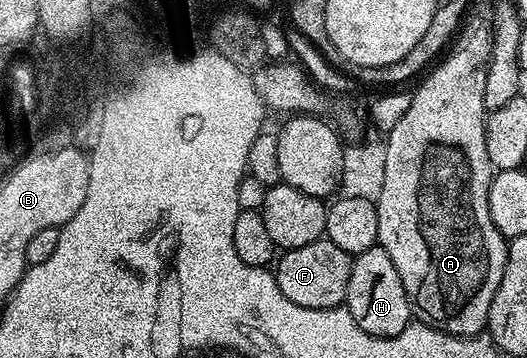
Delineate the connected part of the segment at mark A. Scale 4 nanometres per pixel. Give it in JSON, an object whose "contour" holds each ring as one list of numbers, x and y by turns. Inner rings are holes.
{"contour":[[472,17,461,26,456,37,458,42,455,43,454,50,450,54,447,52,421,78,421,81,423,80,422,86,416,91,413,90,410,106,408,111,404,111,404,115,400,115,400,123,396,123,396,127,392,127,385,134,384,146,387,149,387,155,384,162,384,181,382,189,377,190,376,193,378,245,386,252,388,259,392,259,392,263,396,263,396,271,400,274,400,283,404,283,404,291,410,297,417,316,418,313,422,316,419,317,421,324,430,325,433,329,439,329,445,333,457,333,459,337,476,337,487,328,488,311,492,307,492,299,500,287,500,279,504,275,508,248,507,238,503,237,500,231,496,231,496,223,492,223,492,215,488,211,488,191,490,190,492,166,488,159,488,149,486,147,488,110,484,103,484,83,486,82,486,72,490,62,490,52,494,46,494,31,491,22,487,18,485,21,482,17]]}

